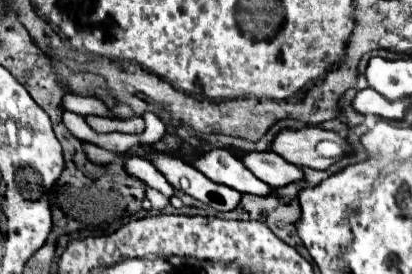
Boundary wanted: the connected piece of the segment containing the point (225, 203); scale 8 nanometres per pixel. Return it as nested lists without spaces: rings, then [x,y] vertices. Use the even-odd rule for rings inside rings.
[[[151,154],[149,162],[171,182],[173,188],[183,190],[185,194],[197,198],[199,202],[205,202],[217,212],[235,210],[241,202],[241,194],[237,194],[237,190],[217,186],[213,180],[205,178],[197,168],[185,164],[179,158],[167,154]]]

